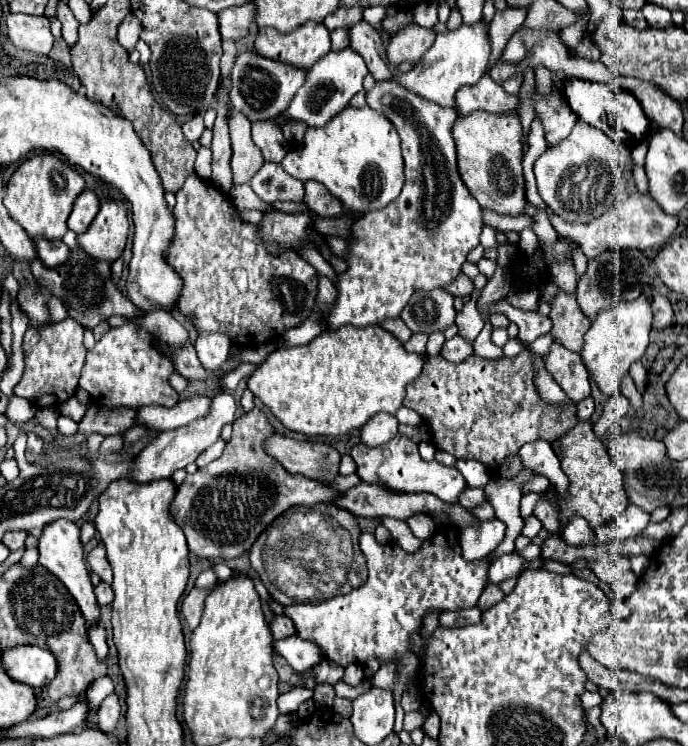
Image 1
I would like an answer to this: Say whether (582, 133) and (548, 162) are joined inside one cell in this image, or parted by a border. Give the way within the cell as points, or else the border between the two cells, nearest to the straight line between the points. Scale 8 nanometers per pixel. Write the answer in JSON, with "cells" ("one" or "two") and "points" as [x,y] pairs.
{"cells":"one","points":[[579,156]]}

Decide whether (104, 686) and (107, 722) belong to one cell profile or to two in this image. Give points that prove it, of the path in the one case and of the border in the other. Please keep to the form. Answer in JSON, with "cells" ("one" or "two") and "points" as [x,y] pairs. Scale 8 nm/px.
{"cells":"two","points":[[97,728],[97,725],[95,724],[95,717],[97,715],[98,709],[101,707],[103,700],[107,696],[109,696],[109,694],[114,693]]}

